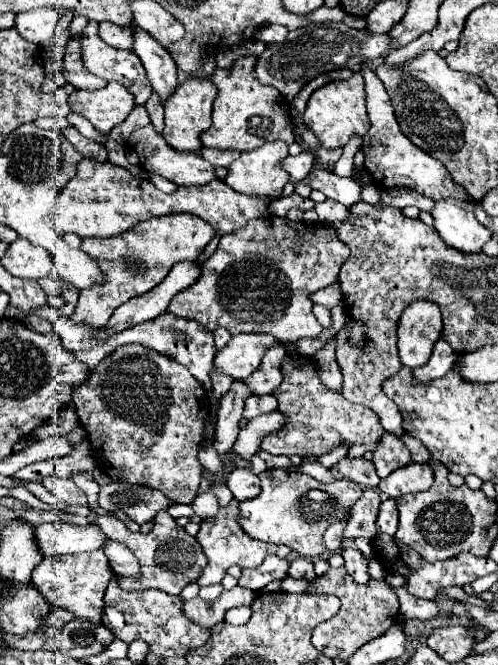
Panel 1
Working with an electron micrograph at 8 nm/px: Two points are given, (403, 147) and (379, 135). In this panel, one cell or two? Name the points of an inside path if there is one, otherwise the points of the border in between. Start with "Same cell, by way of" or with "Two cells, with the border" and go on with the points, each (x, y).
Same cell, by way of (391, 142)

